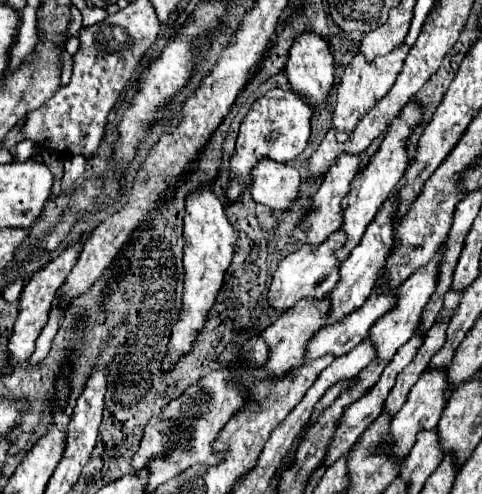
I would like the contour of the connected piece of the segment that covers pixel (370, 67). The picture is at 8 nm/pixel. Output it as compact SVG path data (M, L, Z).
M400 44L398 48L394 48L388 56L380 56L376 58L374 62L366 62L366 58L358 52L352 62L346 66L344 70L344 76L342 76L342 82L338 86L338 104L336 104L336 110L332 114L332 126L338 132L338 138L340 140L346 140L346 134L356 128L356 124L362 120L362 116L382 98L386 96L386 92L392 88L406 56L408 56L408 50L410 46L408 44Z

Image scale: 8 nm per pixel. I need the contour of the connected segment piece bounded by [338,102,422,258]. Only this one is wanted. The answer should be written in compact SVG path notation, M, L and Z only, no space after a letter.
M408 102L402 112L392 120L392 124L388 126L388 132L380 144L380 150L370 158L370 162L366 164L366 168L360 170L360 174L352 180L352 188L350 194L344 200L344 224L342 224L342 232L346 232L348 242L342 250L338 250L338 258L348 258L352 248L360 244L362 234L366 232L366 226L374 220L378 208L384 204L386 196L390 196L392 188L400 182L400 178L404 176L406 168L410 166L410 158L406 154L406 142L410 138L410 134L414 132L416 126L422 124L422 108L416 102Z

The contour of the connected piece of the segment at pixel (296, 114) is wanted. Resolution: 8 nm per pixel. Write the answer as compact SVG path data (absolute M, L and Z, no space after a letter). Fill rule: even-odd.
M274 88L266 96L262 96L248 112L240 126L238 142L236 142L236 152L230 158L230 182L226 190L226 198L230 202L238 202L242 192L250 188L252 184L252 168L262 160L274 160L274 162L290 162L296 156L300 156L308 144L310 136L310 118L312 118L312 108L298 98L290 90Z

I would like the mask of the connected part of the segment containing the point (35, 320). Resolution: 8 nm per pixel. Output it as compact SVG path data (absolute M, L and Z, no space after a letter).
M72 244L68 250L64 250L56 260L52 260L44 270L36 272L30 282L24 286L22 290L22 296L20 296L20 306L18 306L18 318L12 326L12 332L10 332L10 338L8 338L8 352L12 354L10 356L10 366L12 364L18 364L18 362L24 362L32 356L34 352L34 344L36 344L36 338L40 336L42 328L46 326L48 322L48 314L52 310L52 302L54 302L54 296L58 292L58 288L64 284L66 276L70 274L72 266L76 264L76 258L78 258L78 252L80 252L80 244Z

